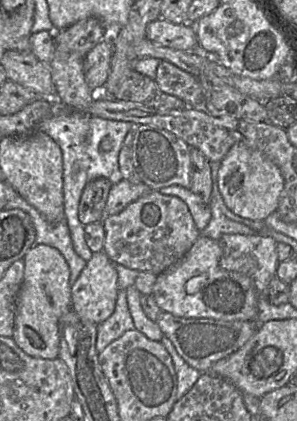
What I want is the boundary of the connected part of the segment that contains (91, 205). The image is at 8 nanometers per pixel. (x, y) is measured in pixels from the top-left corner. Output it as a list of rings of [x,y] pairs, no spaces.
[[[105,178],[94,179],[85,186],[78,210],[78,218],[84,226],[102,222],[105,217],[106,200],[112,186]]]

